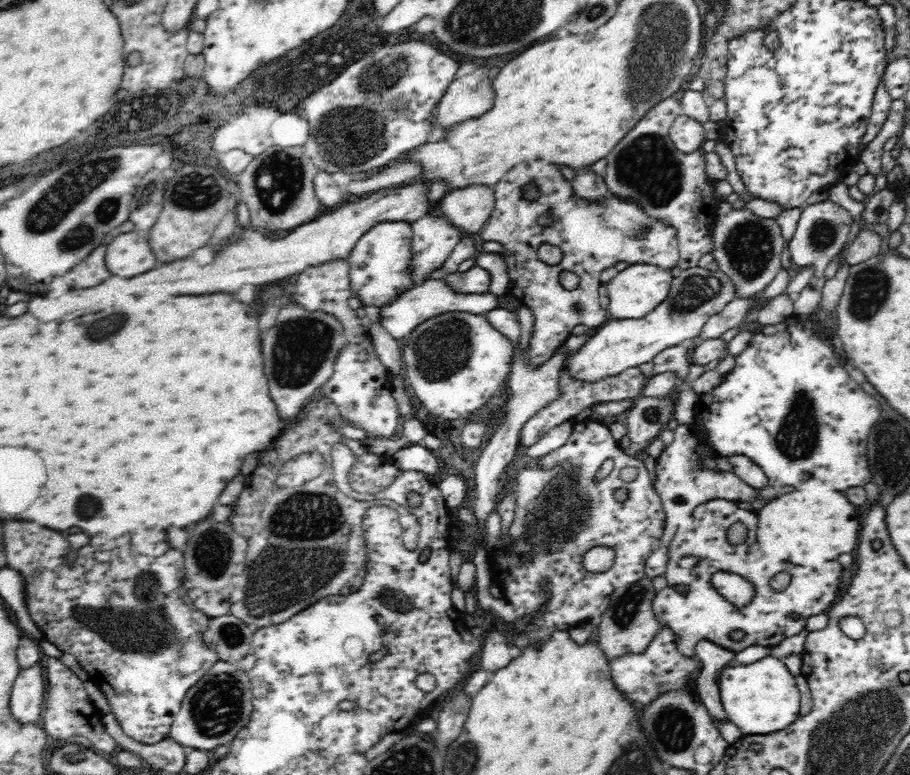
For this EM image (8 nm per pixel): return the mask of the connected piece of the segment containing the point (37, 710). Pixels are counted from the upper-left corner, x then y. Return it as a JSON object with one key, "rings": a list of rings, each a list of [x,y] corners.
{"rings":[[[40,663],[21,669],[12,688],[12,716],[24,725],[36,724],[41,717],[45,692],[46,682]]]}

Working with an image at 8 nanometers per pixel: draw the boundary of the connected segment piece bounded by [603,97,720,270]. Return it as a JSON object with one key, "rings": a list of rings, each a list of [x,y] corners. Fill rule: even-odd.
{"rings":[[[678,97],[660,101],[646,113],[634,128],[605,156],[604,182],[611,195],[624,201],[634,201],[646,215],[676,229],[682,270],[698,267],[701,256],[714,248],[710,237],[719,205],[714,196],[714,182],[706,175],[702,148],[682,153],[670,140],[670,127],[676,116],[682,115]]]}

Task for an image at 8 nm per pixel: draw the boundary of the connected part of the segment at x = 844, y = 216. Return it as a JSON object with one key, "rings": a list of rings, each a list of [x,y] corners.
{"rings":[[[831,199],[806,204],[802,207],[795,232],[787,245],[792,262],[804,268],[814,266],[816,270],[826,269],[846,246],[851,227],[855,228],[855,223],[850,212]]]}

